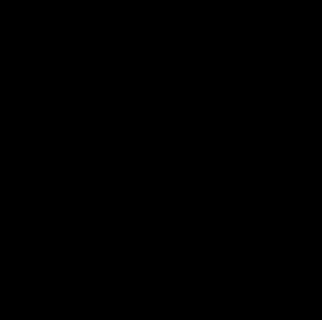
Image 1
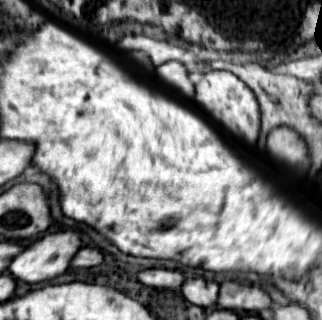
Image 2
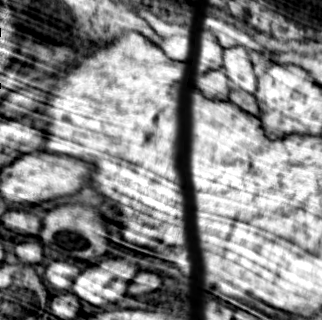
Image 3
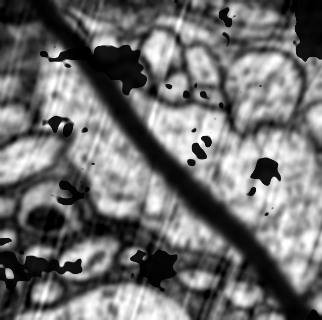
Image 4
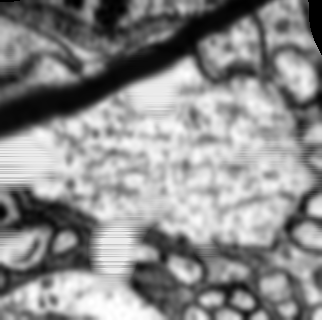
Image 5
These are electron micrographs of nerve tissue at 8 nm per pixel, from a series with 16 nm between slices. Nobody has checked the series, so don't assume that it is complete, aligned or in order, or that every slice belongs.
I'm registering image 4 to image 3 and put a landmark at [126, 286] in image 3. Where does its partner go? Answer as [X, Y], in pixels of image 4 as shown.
[117, 258]

